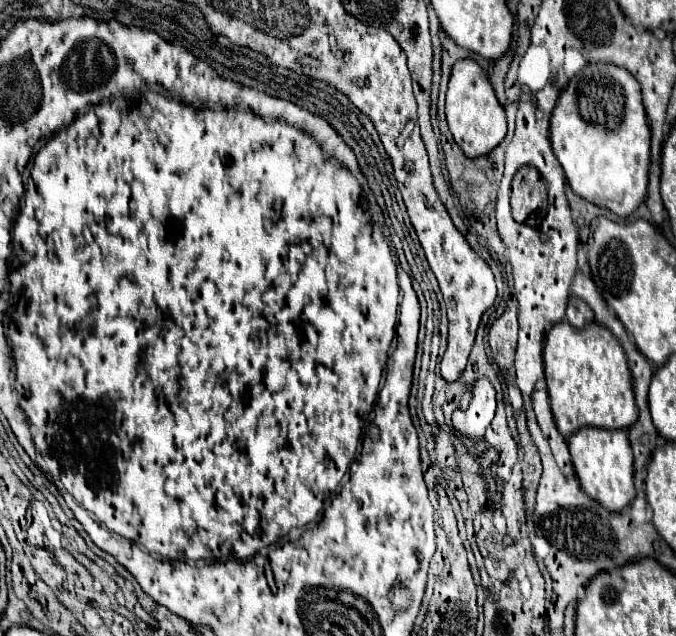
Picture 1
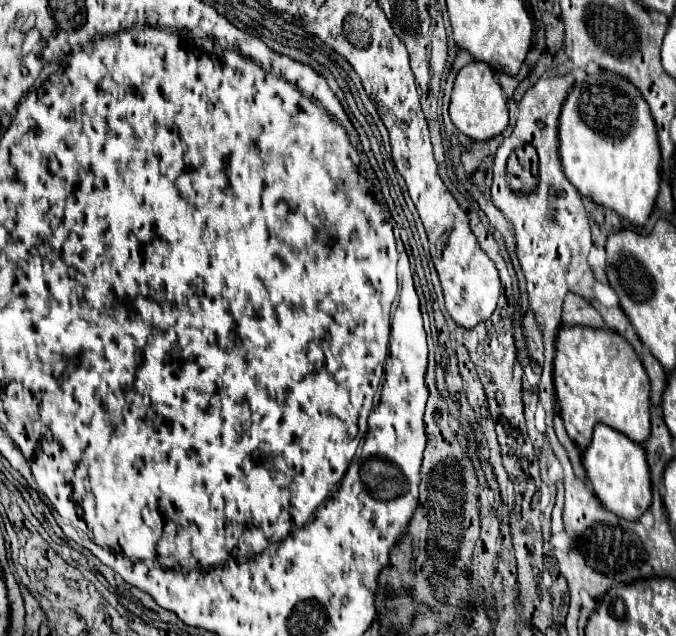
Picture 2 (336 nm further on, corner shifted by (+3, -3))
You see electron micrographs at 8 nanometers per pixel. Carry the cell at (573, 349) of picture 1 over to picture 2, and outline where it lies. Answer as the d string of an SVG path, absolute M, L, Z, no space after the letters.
M580 325L560 327L554 355L554 389L564 427L582 451L590 445L596 423L624 433L634 443L644 443L648 439L650 379L634 349L616 331Z

